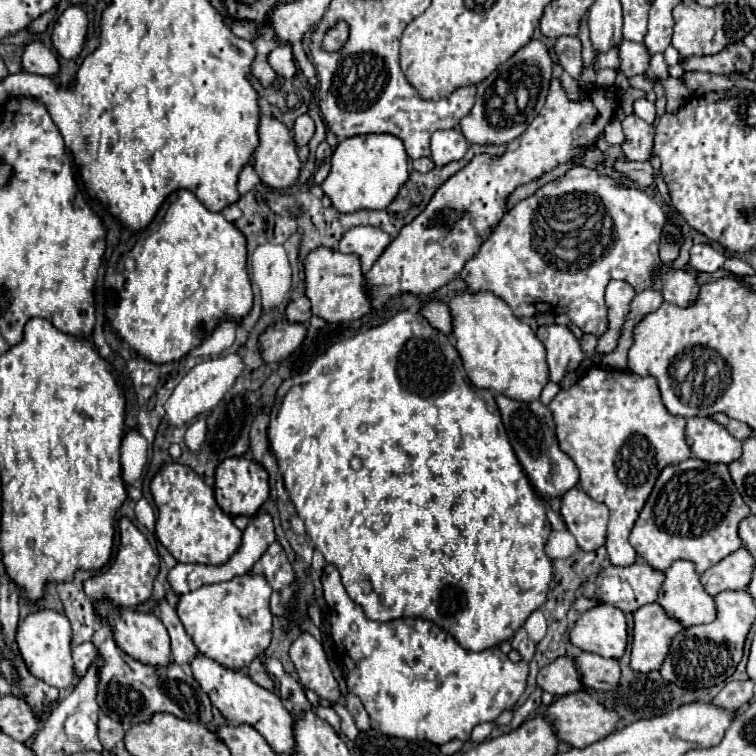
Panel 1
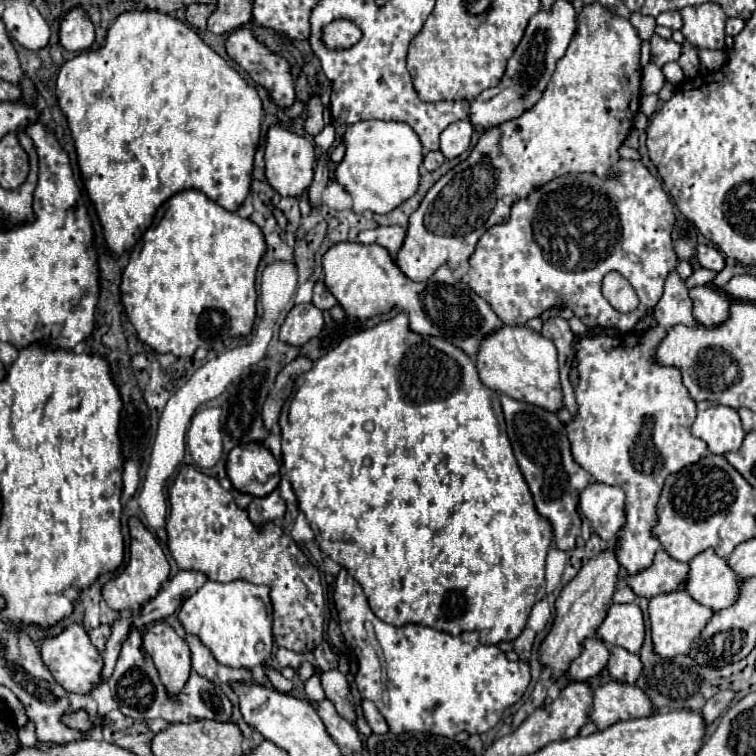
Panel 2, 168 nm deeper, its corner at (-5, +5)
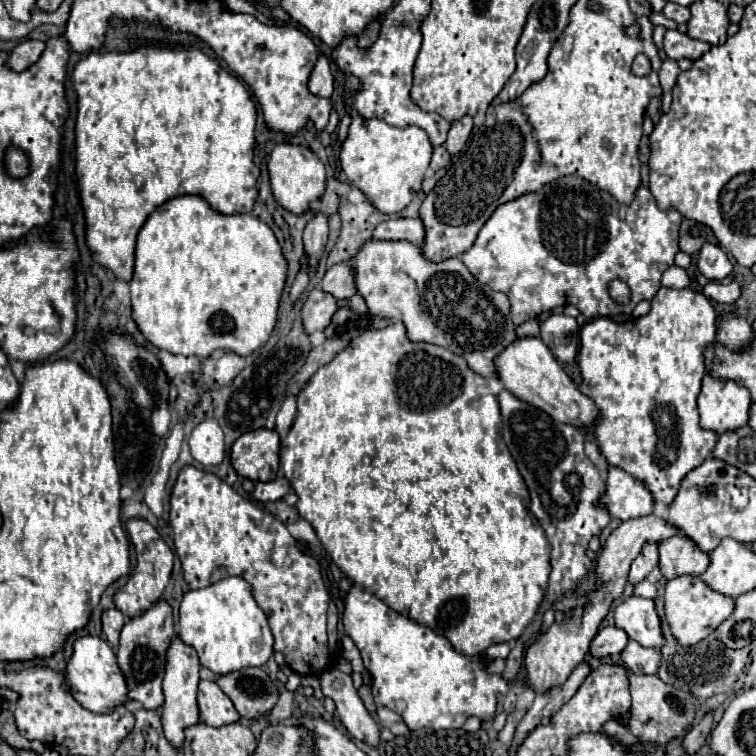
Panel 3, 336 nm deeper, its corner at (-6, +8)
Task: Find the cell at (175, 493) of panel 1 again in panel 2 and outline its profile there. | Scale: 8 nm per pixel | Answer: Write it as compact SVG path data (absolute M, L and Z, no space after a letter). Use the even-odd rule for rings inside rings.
M182 465L174 483L168 489L170 515L166 519L168 531L168 549L180 569L196 569L208 575L212 581L234 581L244 579L248 583L268 585L272 607L274 607L274 639L278 647L292 649L296 653L312 651L322 643L324 633L324 595L320 585L320 575L308 557L298 549L298 545L274 523L266 523L260 529L252 525L248 513L240 509L234 501L232 491L220 487L214 477L204 475L192 465Z

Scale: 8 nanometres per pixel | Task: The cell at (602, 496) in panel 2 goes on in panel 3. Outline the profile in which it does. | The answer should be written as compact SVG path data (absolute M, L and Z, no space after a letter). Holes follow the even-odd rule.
M611 466L607 476L607 492L603 496L603 504L611 516L619 518L621 522L651 514L655 506L649 488L635 476L615 466Z

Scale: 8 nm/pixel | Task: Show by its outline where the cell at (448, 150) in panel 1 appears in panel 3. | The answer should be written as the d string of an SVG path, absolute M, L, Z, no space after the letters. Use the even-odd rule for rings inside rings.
M463 116L461 120L451 124L451 130L449 130L449 136L445 142L445 148L449 150L449 154L457 154L465 146L471 130L473 130L473 118L471 116Z

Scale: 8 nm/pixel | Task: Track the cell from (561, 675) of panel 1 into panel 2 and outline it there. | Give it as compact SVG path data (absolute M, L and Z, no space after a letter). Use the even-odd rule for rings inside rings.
M588 637L582 643L582 653L564 671L564 677L568 681L588 681L596 677L606 667L608 655L610 655L610 649L600 639Z

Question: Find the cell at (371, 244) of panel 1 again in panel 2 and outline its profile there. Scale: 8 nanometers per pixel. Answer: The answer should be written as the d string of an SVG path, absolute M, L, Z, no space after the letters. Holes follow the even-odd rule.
M398 225L376 227L376 229L370 229L370 231L362 231L358 235L358 243L364 243L364 245L376 243L376 245L382 245L386 251L390 251L392 255L396 255L398 249L402 247L404 235L406 235L406 229L402 229Z

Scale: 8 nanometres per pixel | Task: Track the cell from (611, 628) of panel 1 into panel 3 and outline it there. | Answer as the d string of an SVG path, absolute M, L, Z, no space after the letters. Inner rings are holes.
M633 596L617 604L615 626L623 628L631 640L637 640L645 648L661 648L665 644L661 618L653 600Z

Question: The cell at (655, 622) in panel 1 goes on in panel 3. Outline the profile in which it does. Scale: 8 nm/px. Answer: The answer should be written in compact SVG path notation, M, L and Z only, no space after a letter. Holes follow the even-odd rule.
M677 576L667 582L665 588L665 618L669 622L671 632L683 646L693 646L699 640L705 640L709 634L717 630L717 626L731 616L735 608L735 600L731 596L723 596L713 588L707 588L703 580L697 576Z

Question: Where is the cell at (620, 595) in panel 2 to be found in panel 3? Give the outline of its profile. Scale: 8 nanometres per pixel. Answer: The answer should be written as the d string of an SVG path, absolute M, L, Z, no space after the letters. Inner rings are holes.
M643 580L635 586L635 596L641 596L641 598L655 598L657 596L657 584L651 582L651 580Z

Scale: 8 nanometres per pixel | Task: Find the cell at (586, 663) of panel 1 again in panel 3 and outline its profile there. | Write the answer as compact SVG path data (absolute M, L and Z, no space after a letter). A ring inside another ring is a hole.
M629 640L623 650L623 664L633 674L655 674L659 670L659 648L643 648L639 642Z

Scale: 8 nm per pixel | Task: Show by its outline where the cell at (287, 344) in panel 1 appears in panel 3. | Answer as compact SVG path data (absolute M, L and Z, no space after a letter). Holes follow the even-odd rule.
M311 290L303 310L301 310L301 318L303 318L303 326L307 330L307 334L315 332L315 330L325 330L331 324L333 314L337 312L337 300L335 296L331 296L329 292L323 290Z

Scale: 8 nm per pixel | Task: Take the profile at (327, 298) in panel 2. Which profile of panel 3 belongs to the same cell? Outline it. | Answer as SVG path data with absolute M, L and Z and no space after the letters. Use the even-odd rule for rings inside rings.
M345 262L331 266L327 270L323 282L321 282L321 290L333 294L337 300L351 298L357 292L355 278L353 278L353 268Z

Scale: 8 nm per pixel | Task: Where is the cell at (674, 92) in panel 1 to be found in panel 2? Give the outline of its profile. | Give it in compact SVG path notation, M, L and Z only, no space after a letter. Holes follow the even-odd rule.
M652 35L650 39L650 61L656 65L656 67L664 67L668 61L676 61L678 59L678 49L680 45L674 43L674 41L664 41L662 37L658 35Z

